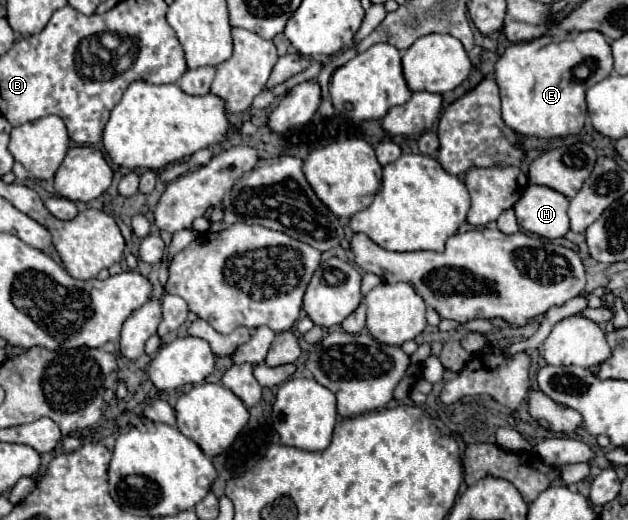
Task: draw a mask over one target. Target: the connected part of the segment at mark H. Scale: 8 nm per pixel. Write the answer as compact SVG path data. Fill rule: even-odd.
M529 185L513 211L519 225L545 239L563 237L569 231L569 201L565 195L543 185Z

